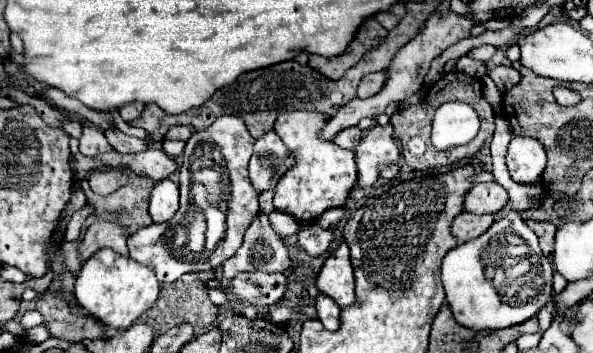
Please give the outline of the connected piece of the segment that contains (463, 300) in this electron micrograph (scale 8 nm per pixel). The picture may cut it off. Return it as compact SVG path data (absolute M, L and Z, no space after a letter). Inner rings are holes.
M512 205L504 219L494 221L480 237L456 245L442 261L446 301L452 305L454 319L464 327L478 331L522 323L536 315L552 293L552 265L542 255L534 231L516 213Z

